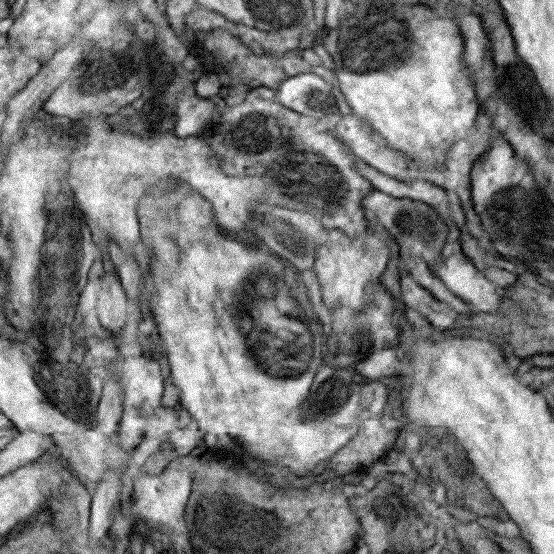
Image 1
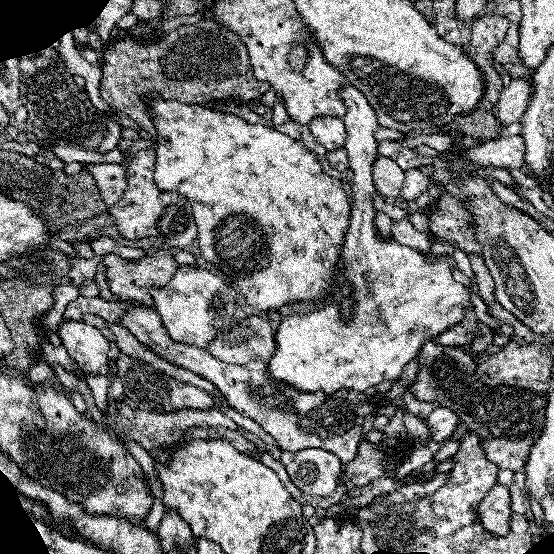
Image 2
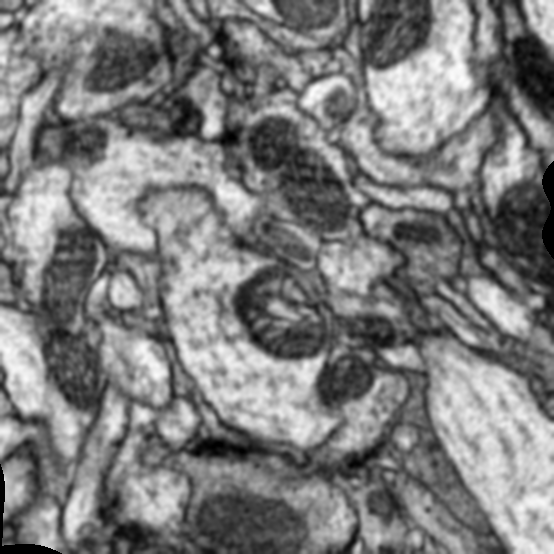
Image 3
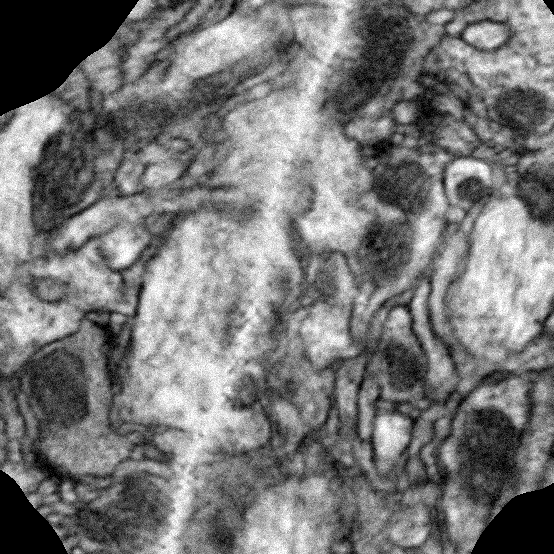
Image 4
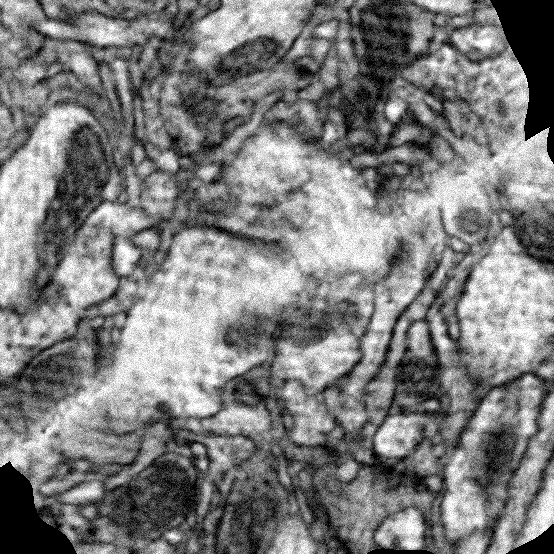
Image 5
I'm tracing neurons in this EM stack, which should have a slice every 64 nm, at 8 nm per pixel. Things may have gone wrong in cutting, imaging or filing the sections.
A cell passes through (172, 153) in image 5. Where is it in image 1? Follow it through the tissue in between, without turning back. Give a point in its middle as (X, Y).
(92, 327)

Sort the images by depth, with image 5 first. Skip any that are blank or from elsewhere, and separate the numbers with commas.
5, 2, 4, 1, 3

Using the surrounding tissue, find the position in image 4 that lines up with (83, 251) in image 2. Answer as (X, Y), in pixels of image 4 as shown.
(293, 463)

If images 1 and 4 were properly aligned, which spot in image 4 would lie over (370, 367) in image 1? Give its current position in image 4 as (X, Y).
(277, 408)

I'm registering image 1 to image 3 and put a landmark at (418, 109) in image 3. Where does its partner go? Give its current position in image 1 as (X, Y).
(402, 114)

